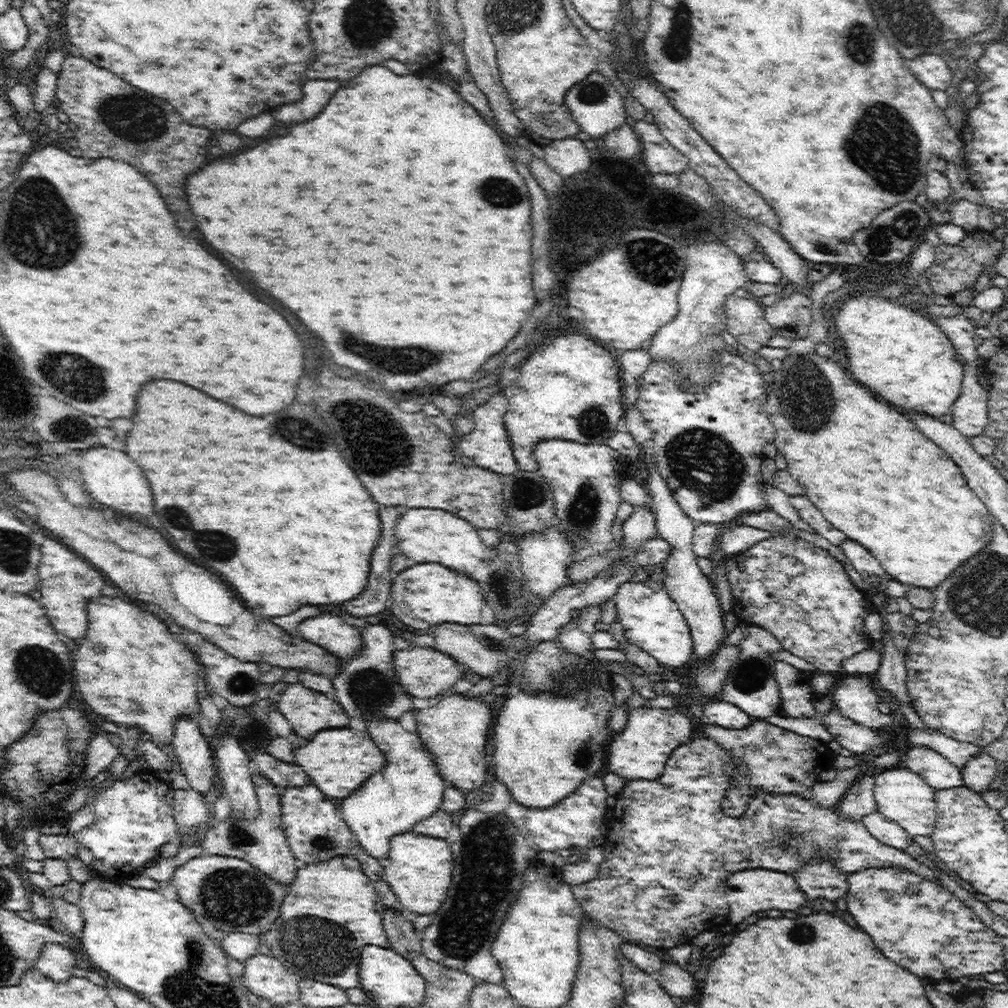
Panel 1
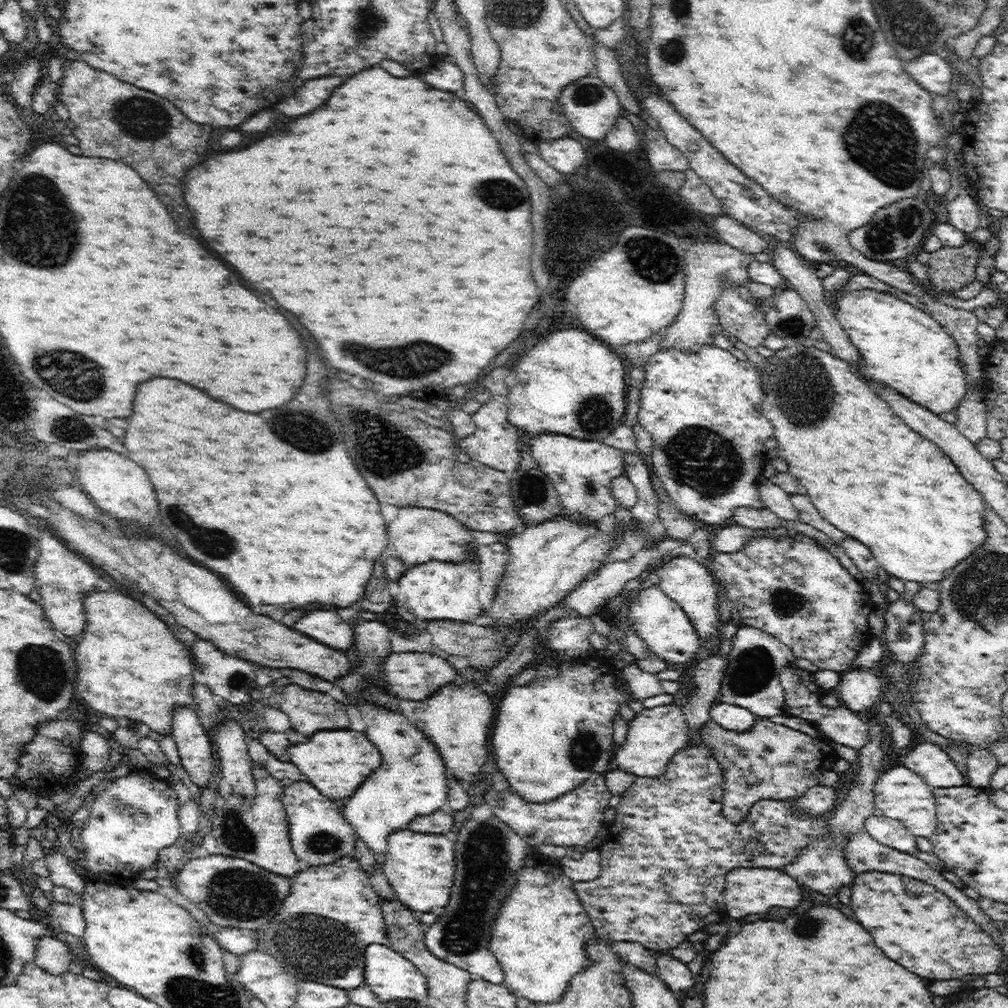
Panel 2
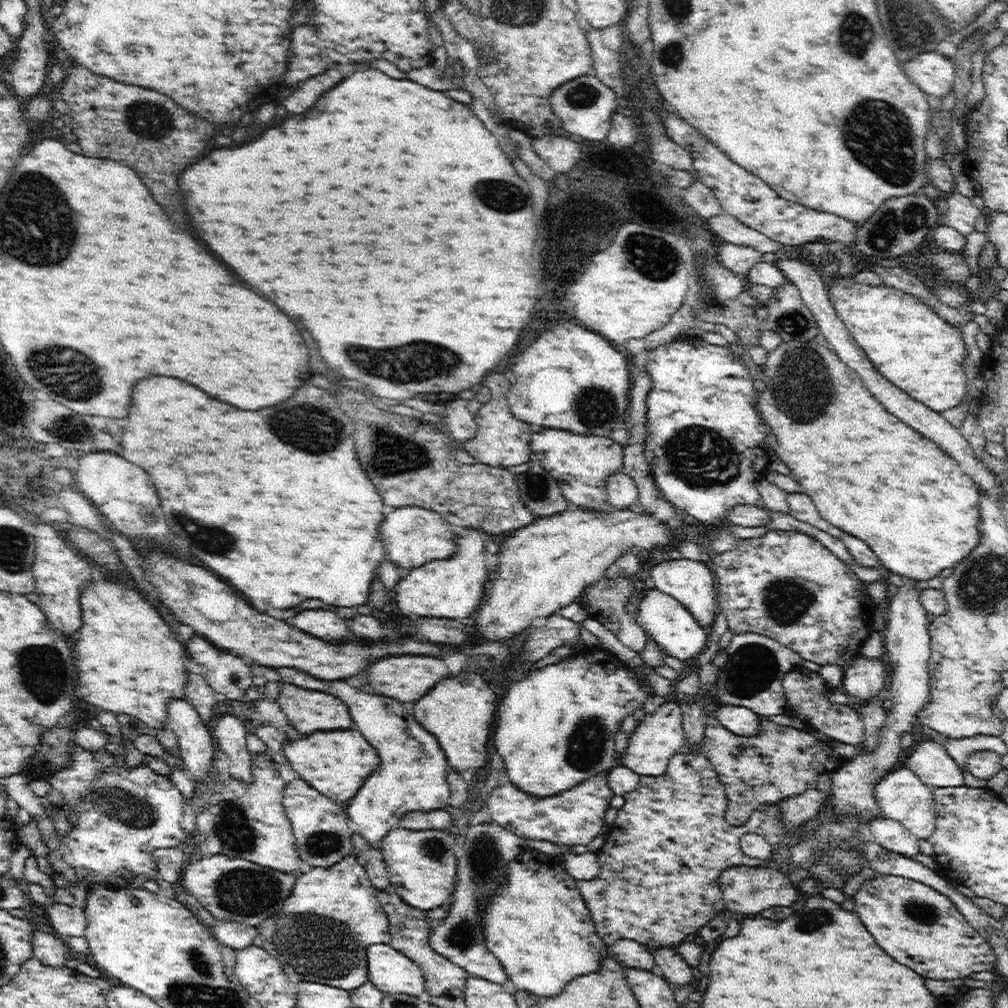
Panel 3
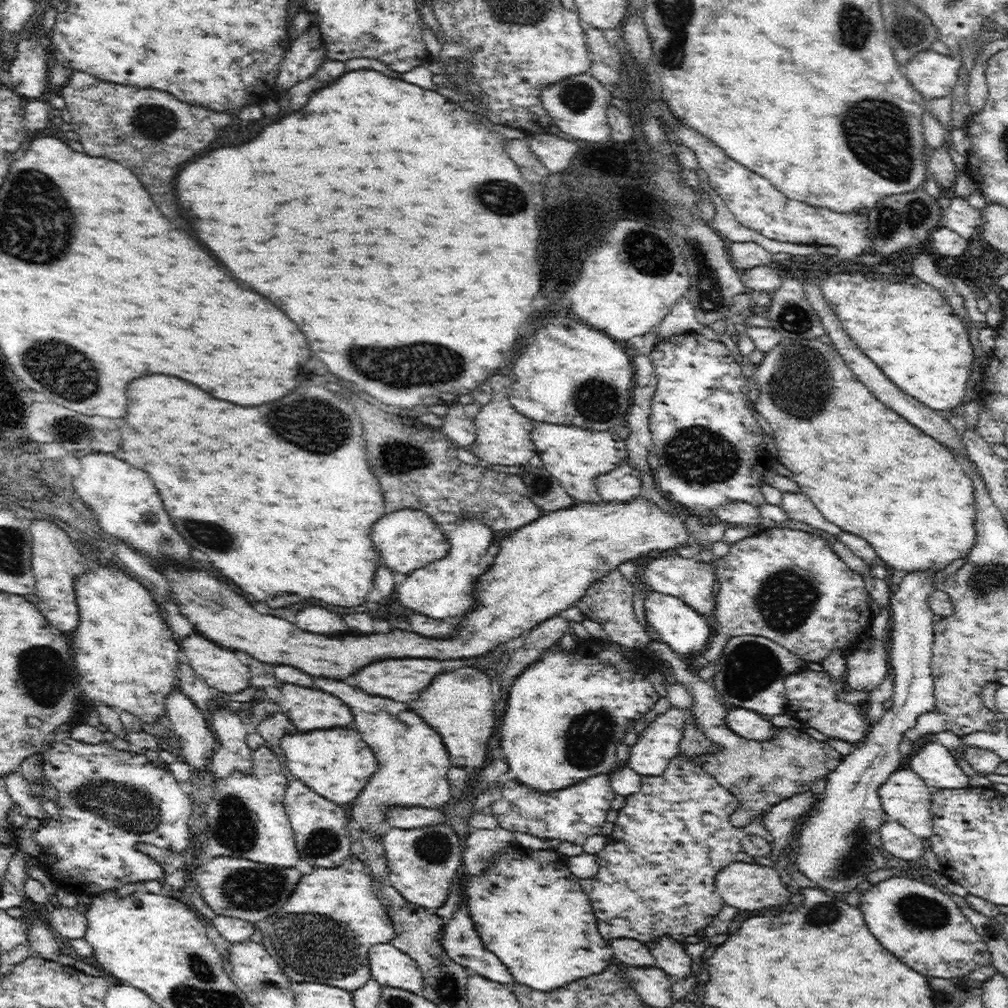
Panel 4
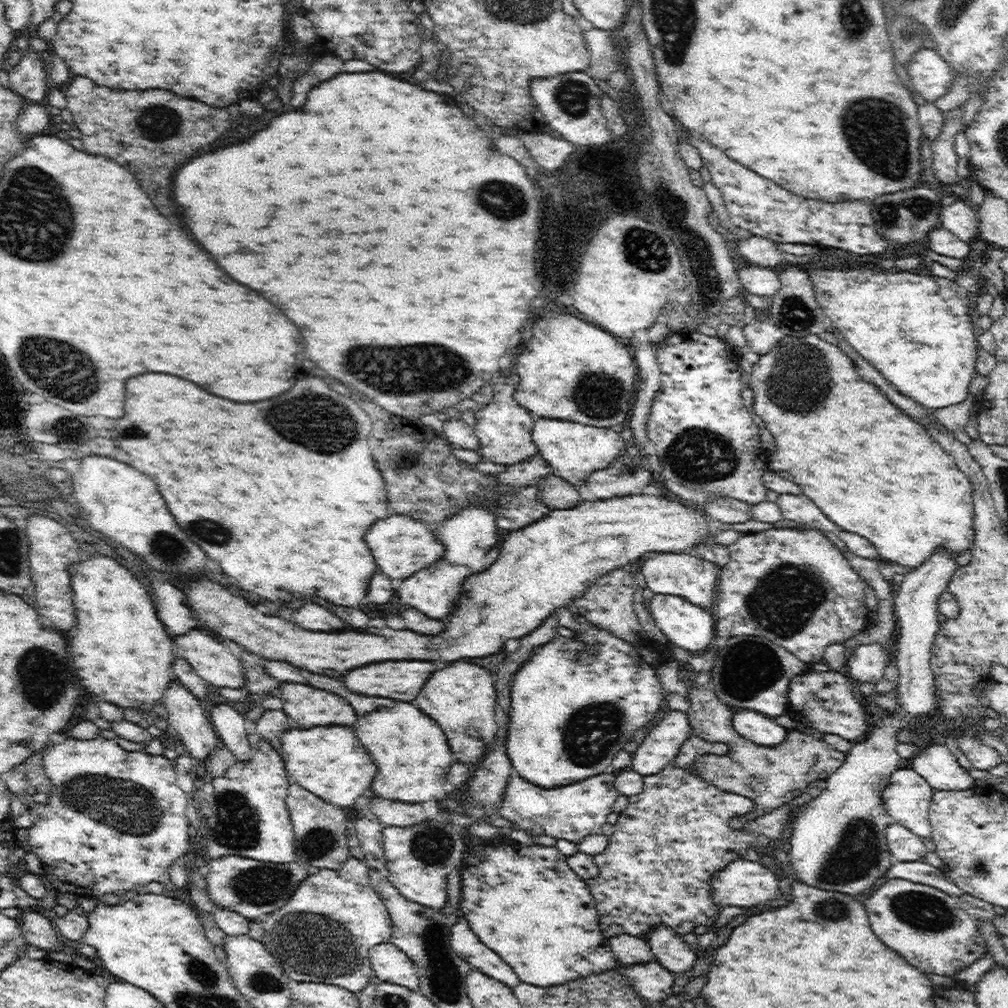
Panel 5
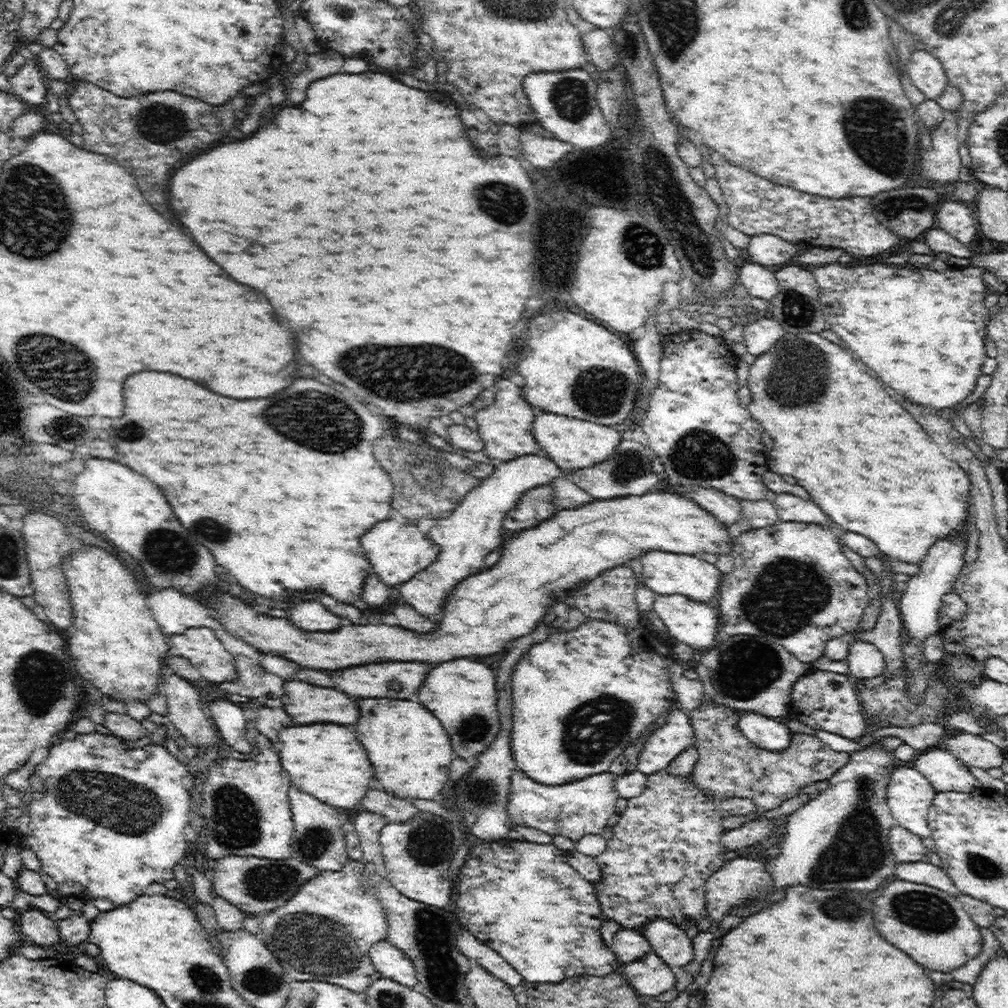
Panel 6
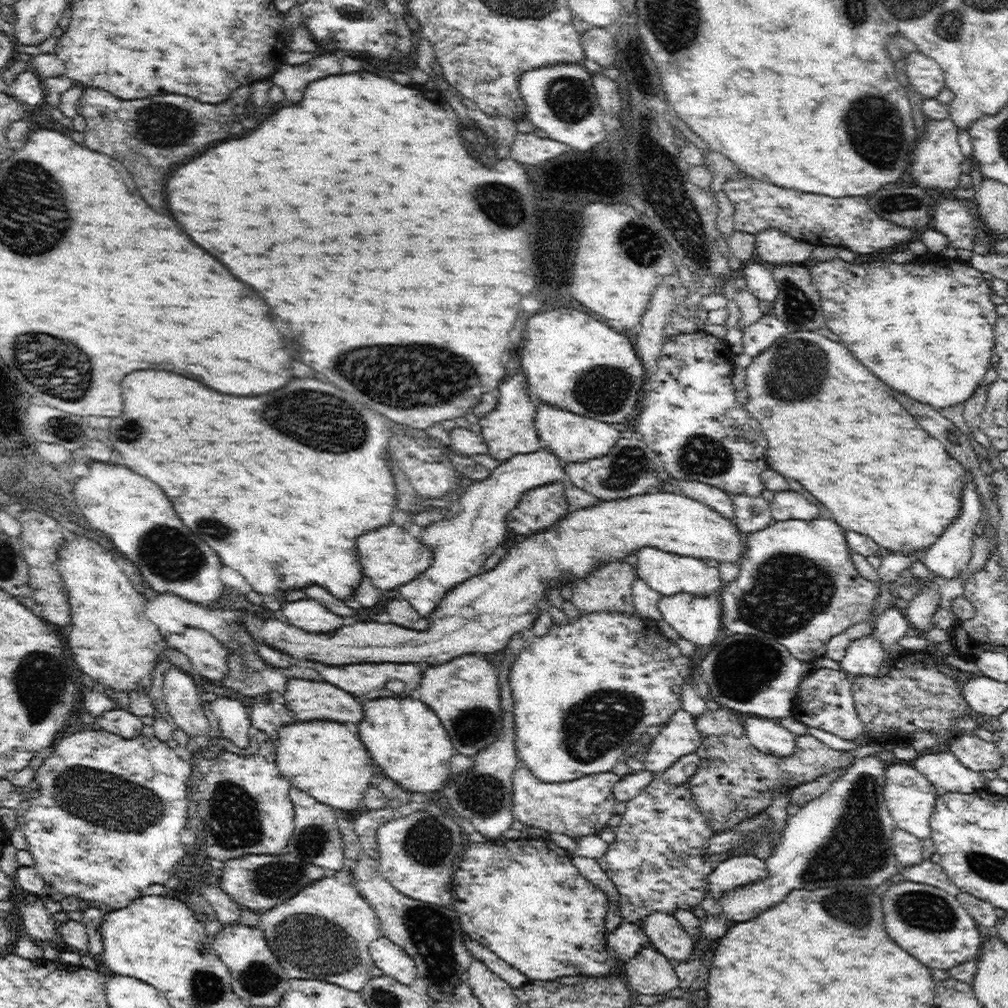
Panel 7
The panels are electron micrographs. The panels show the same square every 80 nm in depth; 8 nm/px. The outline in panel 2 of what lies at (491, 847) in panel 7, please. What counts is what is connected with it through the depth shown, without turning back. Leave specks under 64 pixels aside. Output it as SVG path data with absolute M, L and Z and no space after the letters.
M536 849L526 858L514 892L506 896L500 908L489 949L498 959L504 971L504 981L516 998L546 1004L556 1002L566 992L576 972L588 966L585 946L595 935L592 921L574 891L574 882L562 871L559 859L544 855Z

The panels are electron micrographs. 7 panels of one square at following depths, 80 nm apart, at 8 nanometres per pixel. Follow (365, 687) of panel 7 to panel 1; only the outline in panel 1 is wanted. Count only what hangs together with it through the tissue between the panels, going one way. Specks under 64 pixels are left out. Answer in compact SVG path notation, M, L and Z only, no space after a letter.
M414 646L412 650L396 650L394 652L394 672L404 692L416 698L446 695L458 680L464 678L465 673L460 671L458 662L454 658L434 648L420 648L420 646Z

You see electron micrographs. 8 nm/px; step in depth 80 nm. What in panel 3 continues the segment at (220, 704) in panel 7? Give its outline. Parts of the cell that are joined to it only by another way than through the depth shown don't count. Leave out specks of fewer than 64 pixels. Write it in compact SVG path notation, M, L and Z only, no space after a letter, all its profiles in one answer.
M225 713L215 718L215 727L212 732L218 739L220 750L228 754L231 764L229 766L230 778L251 783L253 774L251 766L253 756L247 747L248 732L244 723L234 715Z

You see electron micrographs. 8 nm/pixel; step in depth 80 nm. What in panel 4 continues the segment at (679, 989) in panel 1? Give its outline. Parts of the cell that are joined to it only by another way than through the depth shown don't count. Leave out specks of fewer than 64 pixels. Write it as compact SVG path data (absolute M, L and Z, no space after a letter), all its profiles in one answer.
M666 935L661 936L650 945L651 953L656 959L656 966L660 967L670 978L680 981L690 975L692 956L686 952L685 943L678 942Z

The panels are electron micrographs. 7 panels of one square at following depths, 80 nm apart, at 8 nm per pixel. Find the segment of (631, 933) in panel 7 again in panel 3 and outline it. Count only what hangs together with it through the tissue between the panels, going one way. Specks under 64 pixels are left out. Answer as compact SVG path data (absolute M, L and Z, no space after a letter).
M627 938L617 940L614 944L609 946L609 952L616 954L616 958L618 958L620 962L624 962L628 967L647 971L656 970L652 950L635 940Z

